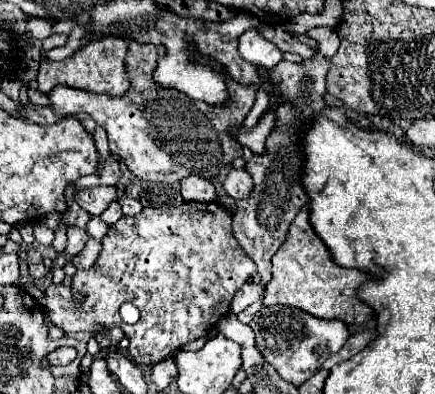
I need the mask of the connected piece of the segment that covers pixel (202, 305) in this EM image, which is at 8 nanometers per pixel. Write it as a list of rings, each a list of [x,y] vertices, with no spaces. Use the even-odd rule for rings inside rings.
[[[183,203],[181,207],[145,207],[135,217],[121,217],[109,233],[103,237],[103,251],[95,265],[91,269],[81,269],[73,277],[73,289],[81,291],[87,299],[83,305],[73,305],[71,289],[65,285],[49,285],[43,299],[39,301],[43,311],[47,311],[47,317],[53,325],[63,329],[65,333],[77,333],[77,331],[91,331],[95,329],[113,329],[121,327],[125,337],[129,339],[129,355],[137,365],[155,365],[161,359],[173,355],[179,345],[185,345],[189,341],[195,341],[201,335],[207,335],[207,331],[213,329],[213,325],[227,315],[231,299],[235,291],[255,273],[255,263],[239,251],[239,243],[235,243],[235,237],[231,235],[231,213],[225,211],[219,203]],[[123,303],[133,303],[141,317],[135,325],[127,325],[119,317],[119,307]]]

